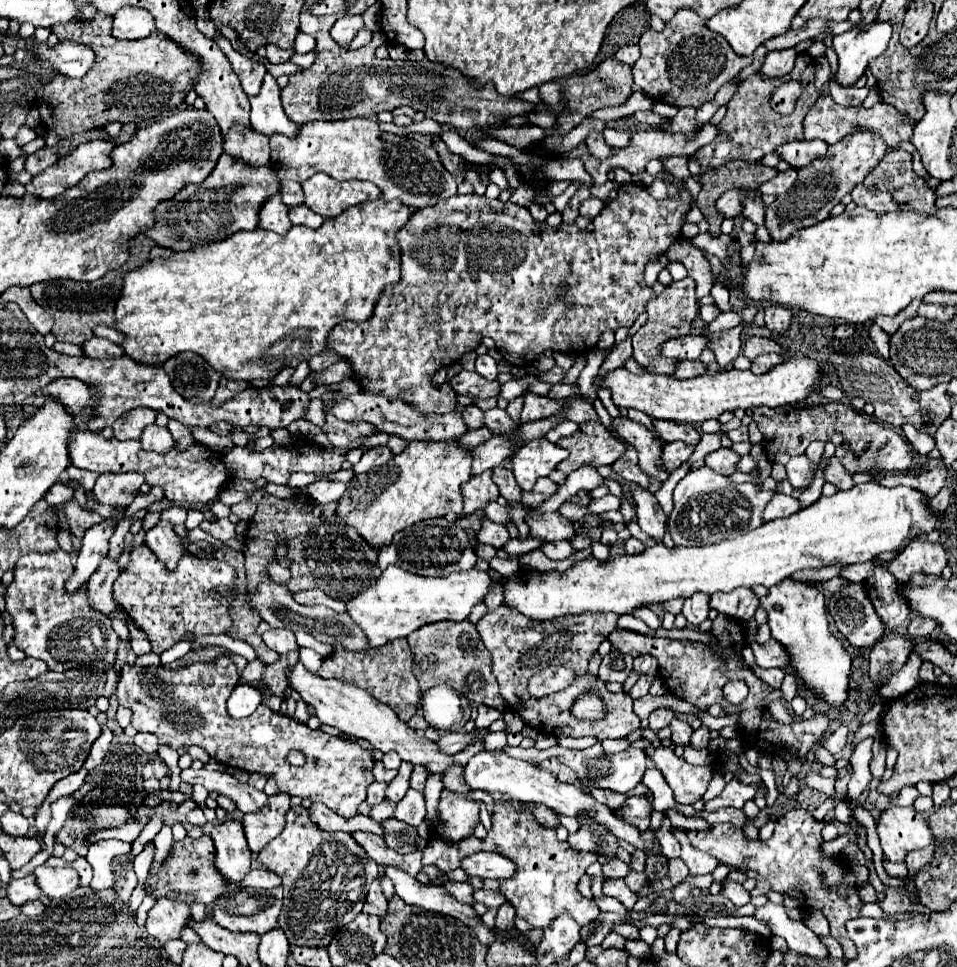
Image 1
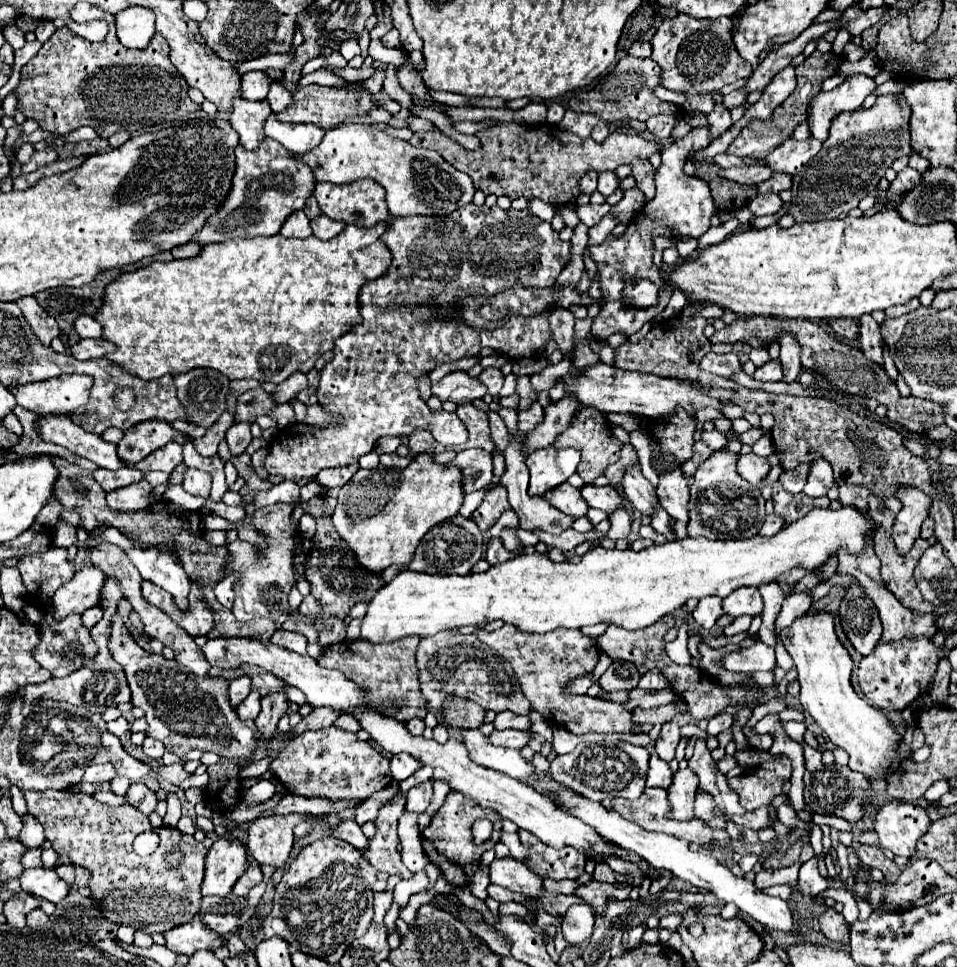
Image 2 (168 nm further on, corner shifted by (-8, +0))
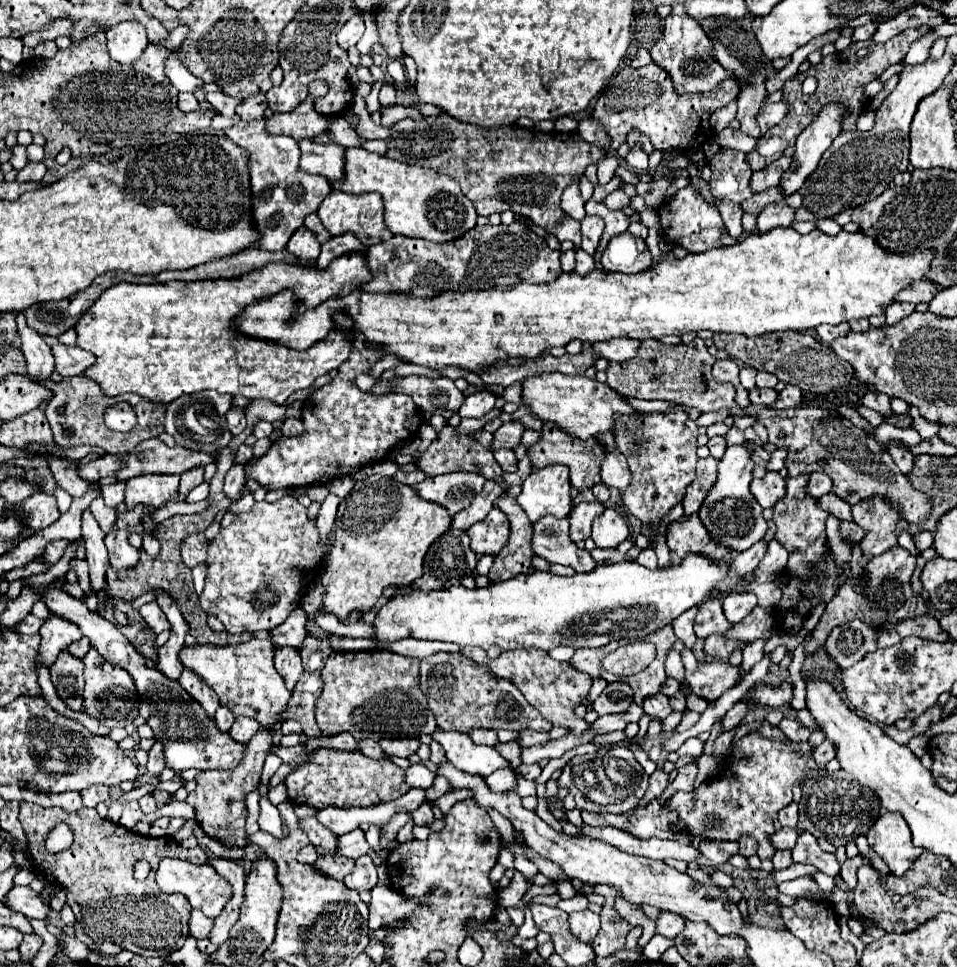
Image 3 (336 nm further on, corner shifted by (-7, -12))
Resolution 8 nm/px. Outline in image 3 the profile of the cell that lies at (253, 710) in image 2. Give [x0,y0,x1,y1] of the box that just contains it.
[228,716,260,744]

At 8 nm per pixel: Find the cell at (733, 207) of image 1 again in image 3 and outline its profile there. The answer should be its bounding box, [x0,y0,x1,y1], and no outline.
[756,202,794,232]

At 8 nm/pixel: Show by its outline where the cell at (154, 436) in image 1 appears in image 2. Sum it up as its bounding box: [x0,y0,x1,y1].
[135,442,183,472]

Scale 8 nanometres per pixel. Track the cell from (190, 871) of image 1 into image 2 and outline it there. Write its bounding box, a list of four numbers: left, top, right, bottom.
[23,790,207,934]

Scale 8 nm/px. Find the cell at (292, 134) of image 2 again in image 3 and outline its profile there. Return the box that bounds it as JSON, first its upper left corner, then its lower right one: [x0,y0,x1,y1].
[300,140,342,178]

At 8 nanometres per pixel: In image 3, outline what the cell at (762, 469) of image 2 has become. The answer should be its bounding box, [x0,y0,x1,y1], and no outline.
[750,472,786,508]

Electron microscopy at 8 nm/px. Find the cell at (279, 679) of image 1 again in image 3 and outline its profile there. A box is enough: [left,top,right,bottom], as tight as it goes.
[186,726,274,846]

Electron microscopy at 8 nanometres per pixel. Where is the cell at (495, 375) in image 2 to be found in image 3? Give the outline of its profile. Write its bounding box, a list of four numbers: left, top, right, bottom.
[458,390,496,418]

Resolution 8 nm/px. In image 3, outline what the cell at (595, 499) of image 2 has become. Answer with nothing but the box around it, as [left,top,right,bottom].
[592,508,628,548]

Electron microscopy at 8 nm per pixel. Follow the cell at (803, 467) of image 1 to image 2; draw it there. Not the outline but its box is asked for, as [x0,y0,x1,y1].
[805,458,835,496]

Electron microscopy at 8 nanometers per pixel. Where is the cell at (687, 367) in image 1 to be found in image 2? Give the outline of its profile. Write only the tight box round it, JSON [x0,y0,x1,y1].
[701,352,741,378]

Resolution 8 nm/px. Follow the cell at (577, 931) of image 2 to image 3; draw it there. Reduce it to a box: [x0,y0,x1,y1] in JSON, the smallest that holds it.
[568,910,600,944]

